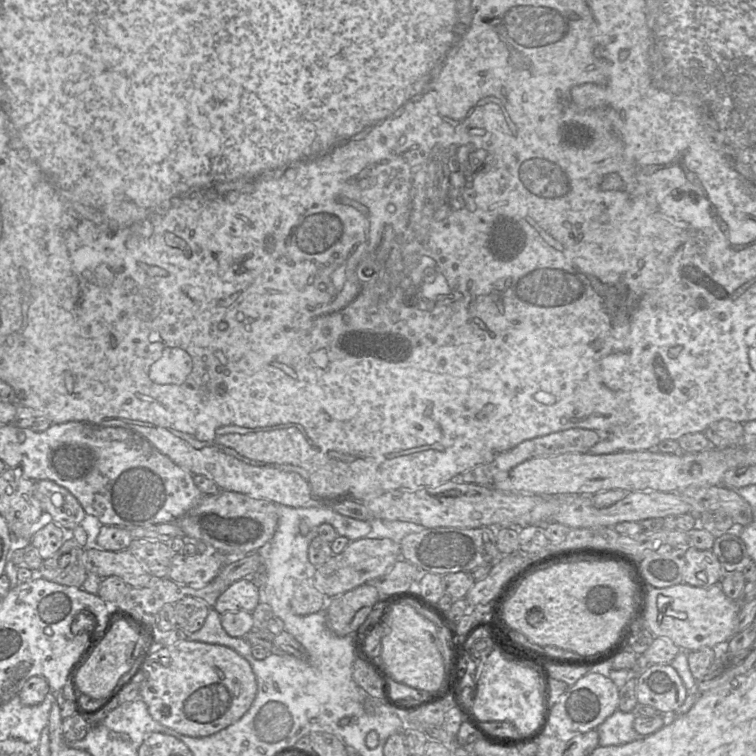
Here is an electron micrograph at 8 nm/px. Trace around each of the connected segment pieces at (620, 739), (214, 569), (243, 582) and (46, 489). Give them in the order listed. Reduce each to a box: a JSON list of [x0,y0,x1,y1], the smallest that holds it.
[[597,710,641,746],[168,551,229,588],[213,577,262,614],[34,480,86,530]]

